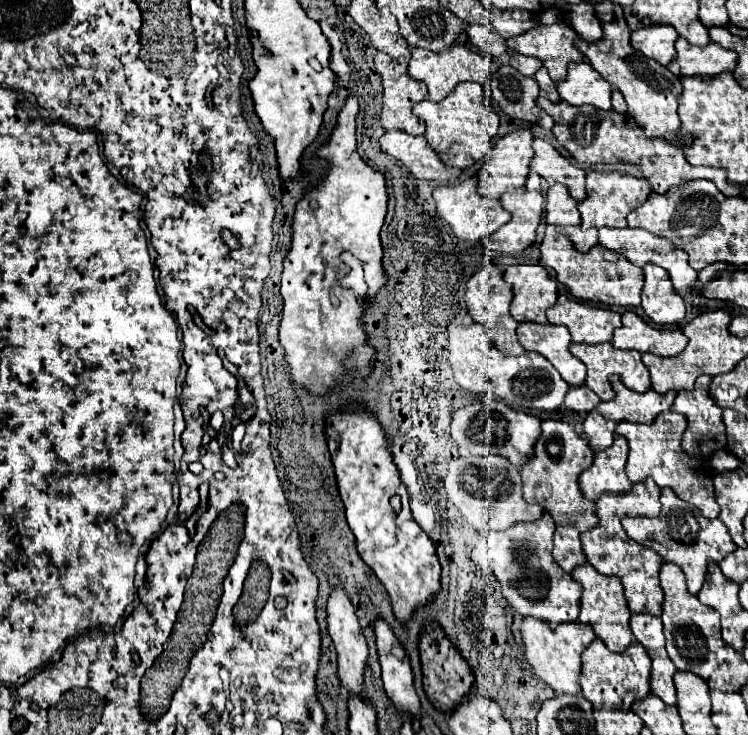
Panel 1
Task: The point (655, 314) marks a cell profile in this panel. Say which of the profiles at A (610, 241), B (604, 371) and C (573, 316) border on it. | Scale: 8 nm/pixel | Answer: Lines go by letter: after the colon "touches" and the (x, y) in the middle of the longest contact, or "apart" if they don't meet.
A: touches (668, 275)
B: apart
C: apart

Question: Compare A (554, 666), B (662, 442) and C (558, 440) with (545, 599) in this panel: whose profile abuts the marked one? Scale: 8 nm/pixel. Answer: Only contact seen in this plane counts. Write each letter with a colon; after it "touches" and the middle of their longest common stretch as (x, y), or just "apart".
A: touches (548, 622)
B: apart
C: touches (552, 544)

